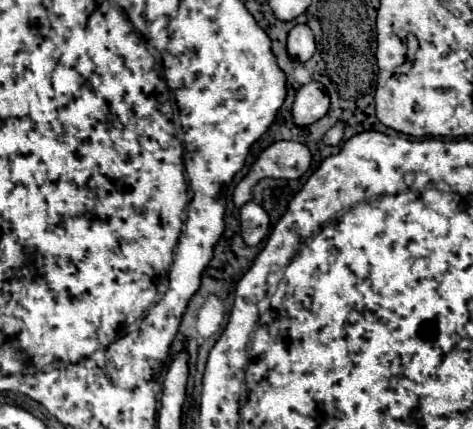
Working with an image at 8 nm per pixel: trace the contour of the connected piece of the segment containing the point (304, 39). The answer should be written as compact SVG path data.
M296 24L288 32L288 56L298 62L308 62L314 54L314 34L306 24Z

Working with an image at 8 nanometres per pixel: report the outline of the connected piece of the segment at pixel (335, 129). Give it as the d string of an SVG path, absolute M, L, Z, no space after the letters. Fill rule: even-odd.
M338 122L338 124L334 124L328 132L326 132L326 136L324 136L324 140L326 140L326 144L330 144L330 146L336 146L336 144L340 144L342 142L342 138L344 138L344 122Z

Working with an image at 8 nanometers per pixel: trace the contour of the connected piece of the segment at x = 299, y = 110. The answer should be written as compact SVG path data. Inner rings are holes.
M308 82L306 86L302 86L296 92L296 100L294 100L294 106L292 106L294 124L304 128L304 126L318 122L328 112L328 106L330 106L330 100L324 94L322 84Z

